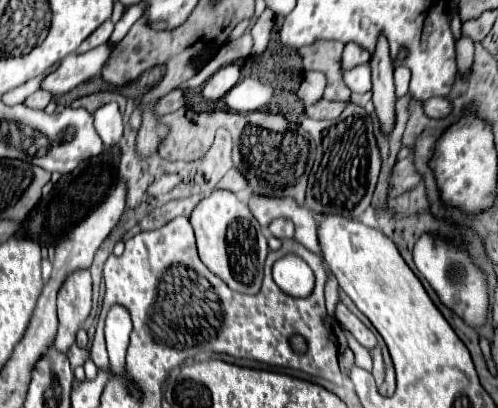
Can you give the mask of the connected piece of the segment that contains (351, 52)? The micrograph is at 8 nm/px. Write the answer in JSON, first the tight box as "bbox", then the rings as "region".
{"bbox":[342,44,370,70],"region":[[[346,44],[344,56],[342,56],[342,66],[344,66],[344,70],[350,70],[350,68],[354,68],[354,66],[358,66],[358,64],[366,64],[368,58],[370,58],[368,52],[362,50],[360,46],[356,46],[356,44]]]}

